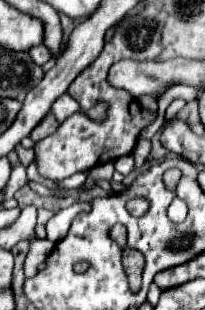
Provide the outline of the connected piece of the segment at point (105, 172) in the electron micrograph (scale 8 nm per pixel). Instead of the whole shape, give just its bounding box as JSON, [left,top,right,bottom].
[86,162,114,186]

